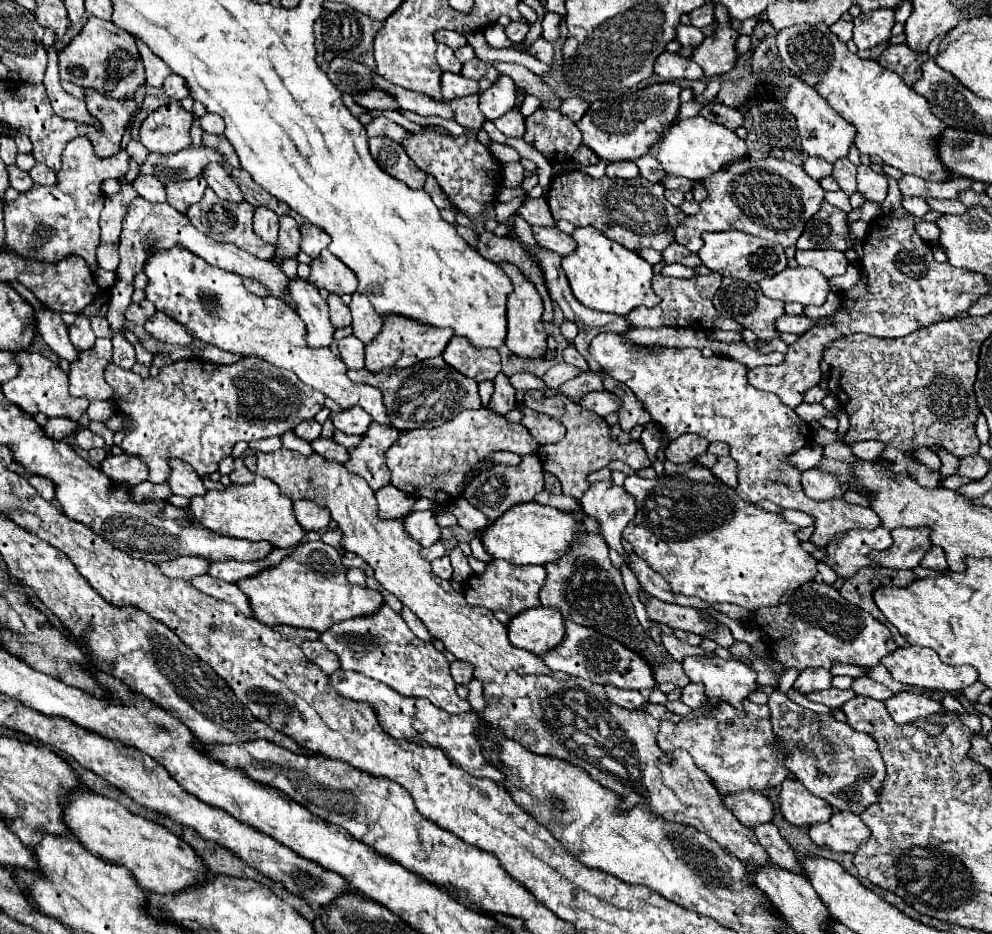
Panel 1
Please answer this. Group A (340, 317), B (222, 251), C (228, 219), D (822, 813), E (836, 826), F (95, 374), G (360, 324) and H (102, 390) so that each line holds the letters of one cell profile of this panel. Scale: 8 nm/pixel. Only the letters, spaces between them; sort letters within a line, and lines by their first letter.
A
B
C
D
E
F H
G

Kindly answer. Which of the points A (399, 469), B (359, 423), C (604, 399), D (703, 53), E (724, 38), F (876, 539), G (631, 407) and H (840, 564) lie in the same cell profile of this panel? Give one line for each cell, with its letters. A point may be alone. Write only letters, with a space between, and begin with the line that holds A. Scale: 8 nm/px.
A
B
C
D E
F H
G

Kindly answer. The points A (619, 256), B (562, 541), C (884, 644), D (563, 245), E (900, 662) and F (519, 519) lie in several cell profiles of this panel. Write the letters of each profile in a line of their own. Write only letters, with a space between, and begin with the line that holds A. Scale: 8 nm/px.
A
B F
C
D
E

